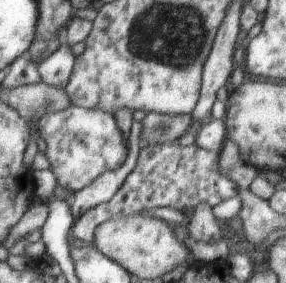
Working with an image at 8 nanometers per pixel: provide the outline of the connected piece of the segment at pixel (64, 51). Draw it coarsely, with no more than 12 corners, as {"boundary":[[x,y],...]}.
{"boundary":[[63,44],[37,66],[41,80],[65,89],[76,58]]}

